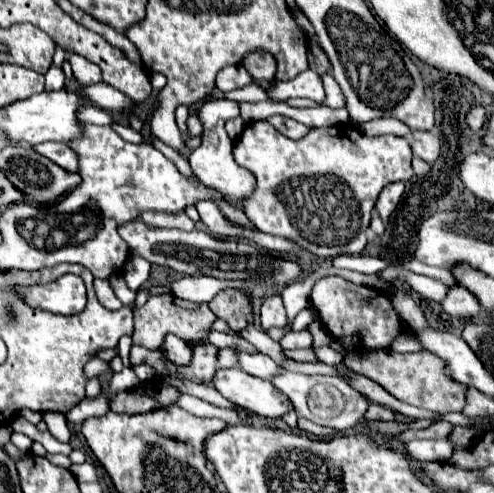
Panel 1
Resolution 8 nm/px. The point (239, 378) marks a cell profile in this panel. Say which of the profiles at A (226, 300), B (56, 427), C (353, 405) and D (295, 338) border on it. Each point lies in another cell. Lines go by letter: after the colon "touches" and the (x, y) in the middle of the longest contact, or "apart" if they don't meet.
A: apart
B: apart
C: touches (282, 393)
D: apart

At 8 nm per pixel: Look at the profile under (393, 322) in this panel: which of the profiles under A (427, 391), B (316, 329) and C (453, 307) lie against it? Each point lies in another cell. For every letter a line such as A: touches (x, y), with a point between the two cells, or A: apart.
A: touches (375, 349)
B: touches (326, 328)
C: apart

